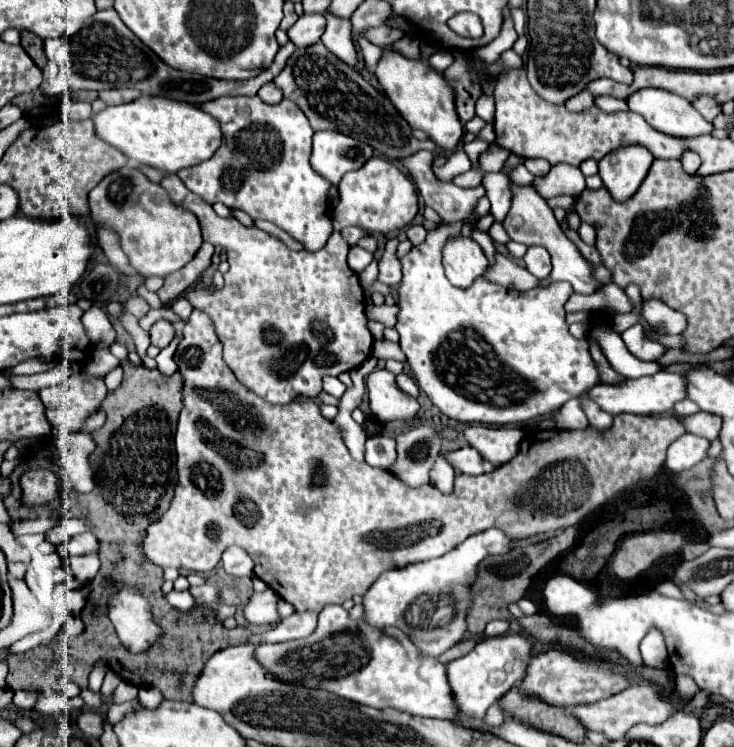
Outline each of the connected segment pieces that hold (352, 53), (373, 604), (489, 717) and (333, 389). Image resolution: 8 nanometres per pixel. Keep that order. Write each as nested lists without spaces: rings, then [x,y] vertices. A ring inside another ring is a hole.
[[[325,13],[325,17],[327,17],[327,27],[321,37],[323,45],[335,57],[339,57],[343,63],[347,63],[349,67],[355,69],[357,67],[357,49],[351,39],[351,23],[347,19],[335,19],[329,13]]]
[[[485,529],[467,537],[443,557],[385,571],[363,595],[363,621],[379,631],[385,627],[399,627],[419,647],[421,655],[439,657],[449,647],[457,645],[465,633],[469,585],[475,581],[479,563],[489,555],[507,553],[511,549],[511,541],[513,539],[499,529]],[[405,615],[409,615],[409,625]]]
[[[493,705],[489,711],[487,711],[487,715],[485,715],[485,719],[483,719],[483,723],[489,727],[501,727],[503,725],[503,721],[505,721],[505,717],[503,717],[503,711],[499,709],[499,705]]]
[[[327,375],[327,377],[323,377],[323,391],[331,393],[333,397],[339,399],[339,397],[345,393],[345,385],[339,381],[339,377],[331,377],[331,375]]]

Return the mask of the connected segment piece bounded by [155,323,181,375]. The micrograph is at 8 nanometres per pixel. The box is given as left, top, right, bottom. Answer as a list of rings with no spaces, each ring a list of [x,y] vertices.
[[[173,323],[173,325],[175,325],[175,329],[177,329],[177,337],[175,337],[165,349],[161,349],[161,353],[155,357],[157,369],[159,369],[163,375],[173,375],[173,373],[177,371],[177,365],[175,365],[175,361],[173,361],[173,355],[175,355],[177,343],[179,343],[179,339],[181,339],[181,325],[179,325],[179,323]]]

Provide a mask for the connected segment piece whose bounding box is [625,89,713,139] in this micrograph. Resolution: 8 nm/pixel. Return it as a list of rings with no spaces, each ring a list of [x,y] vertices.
[[[639,89],[633,95],[629,95],[625,101],[627,101],[631,111],[643,115],[645,121],[653,129],[663,131],[665,135],[675,135],[679,139],[689,139],[689,137],[699,137],[699,135],[711,135],[713,133],[713,123],[705,121],[699,115],[699,111],[695,111],[695,107],[687,99],[683,99],[679,95],[671,95],[663,89]]]

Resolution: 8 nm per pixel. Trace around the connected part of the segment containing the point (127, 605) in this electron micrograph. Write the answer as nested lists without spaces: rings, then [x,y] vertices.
[[[125,587],[109,599],[109,619],[121,643],[133,653],[147,649],[161,635],[159,627],[151,621],[149,603],[133,587]]]

